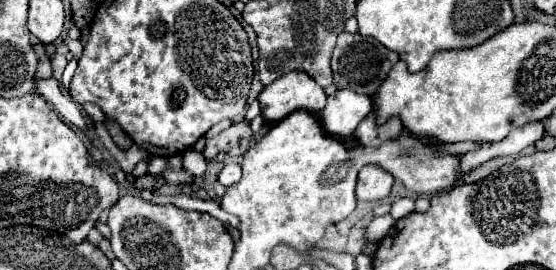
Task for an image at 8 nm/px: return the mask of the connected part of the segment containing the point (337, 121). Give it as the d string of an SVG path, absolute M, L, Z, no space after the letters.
M337 90L321 112L321 122L331 136L351 136L357 124L371 112L371 98L353 90Z

